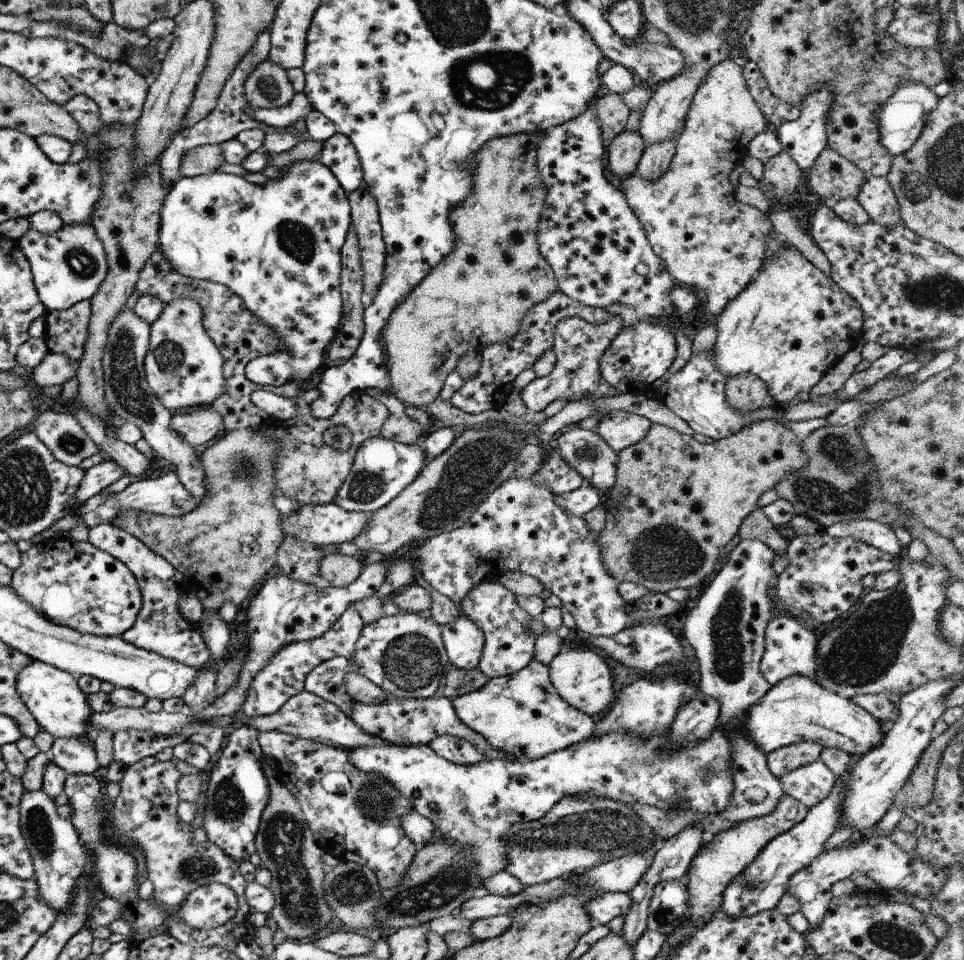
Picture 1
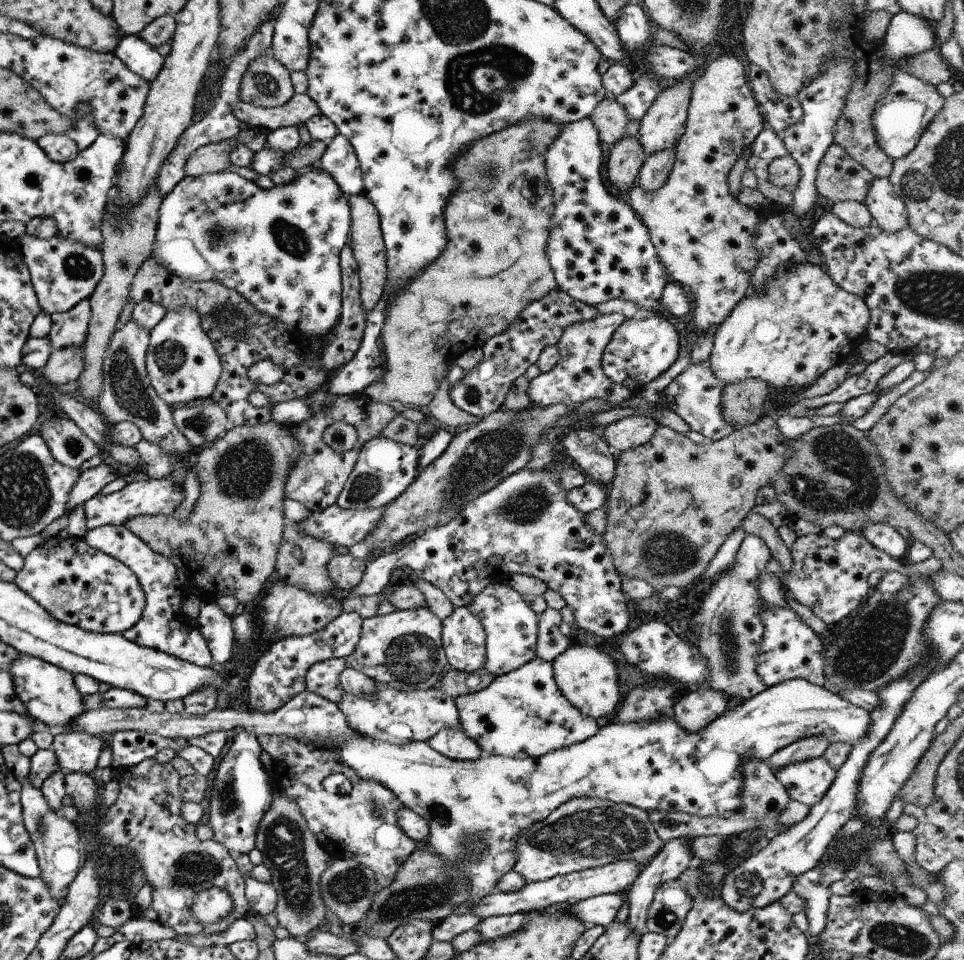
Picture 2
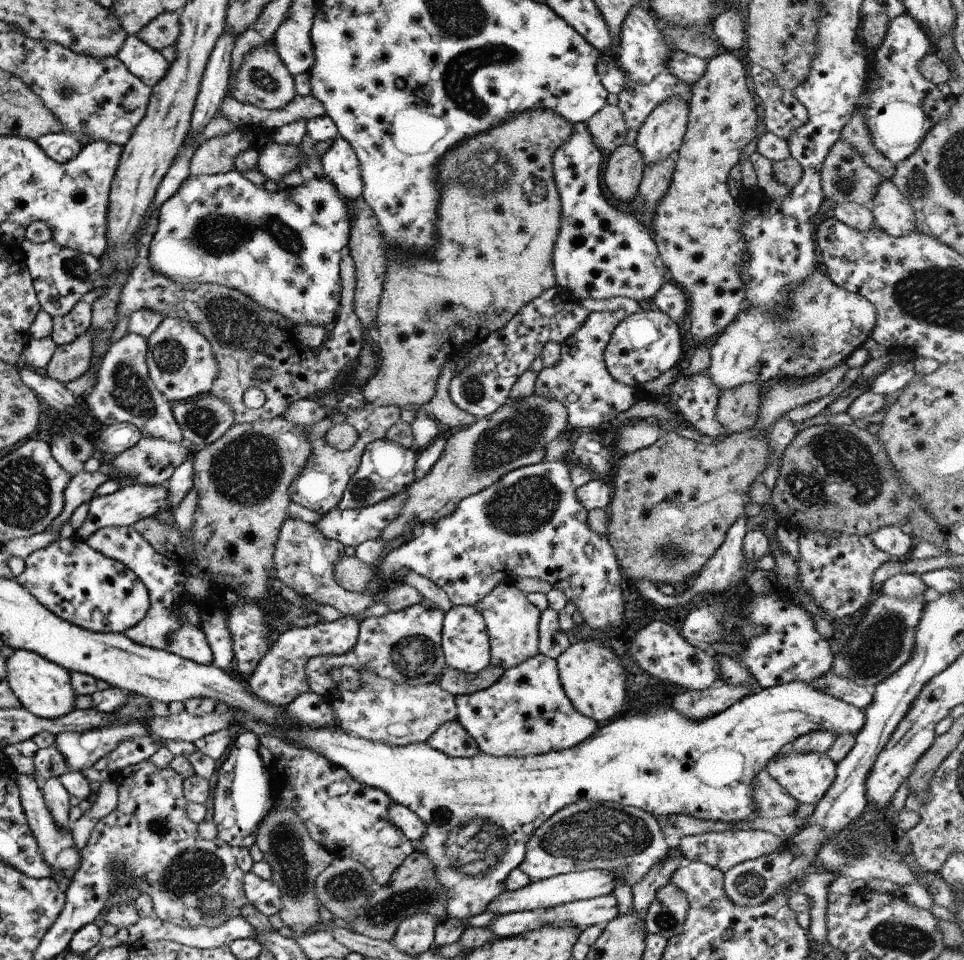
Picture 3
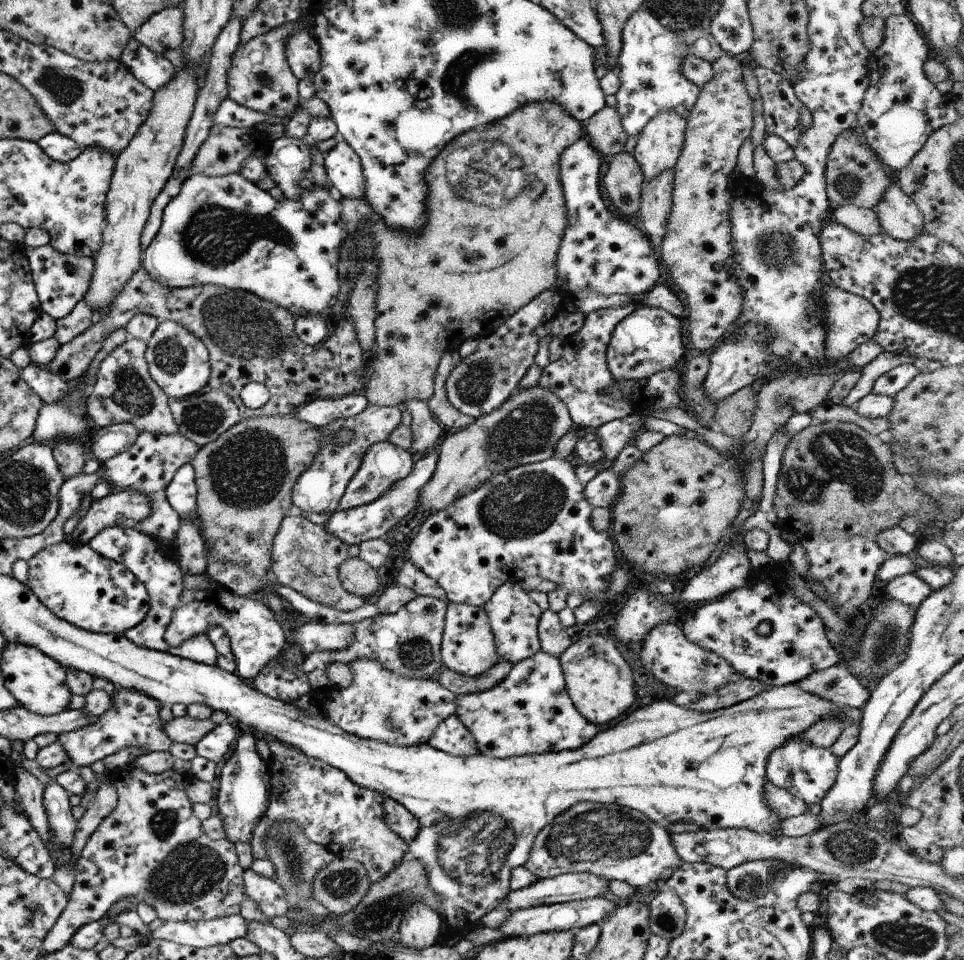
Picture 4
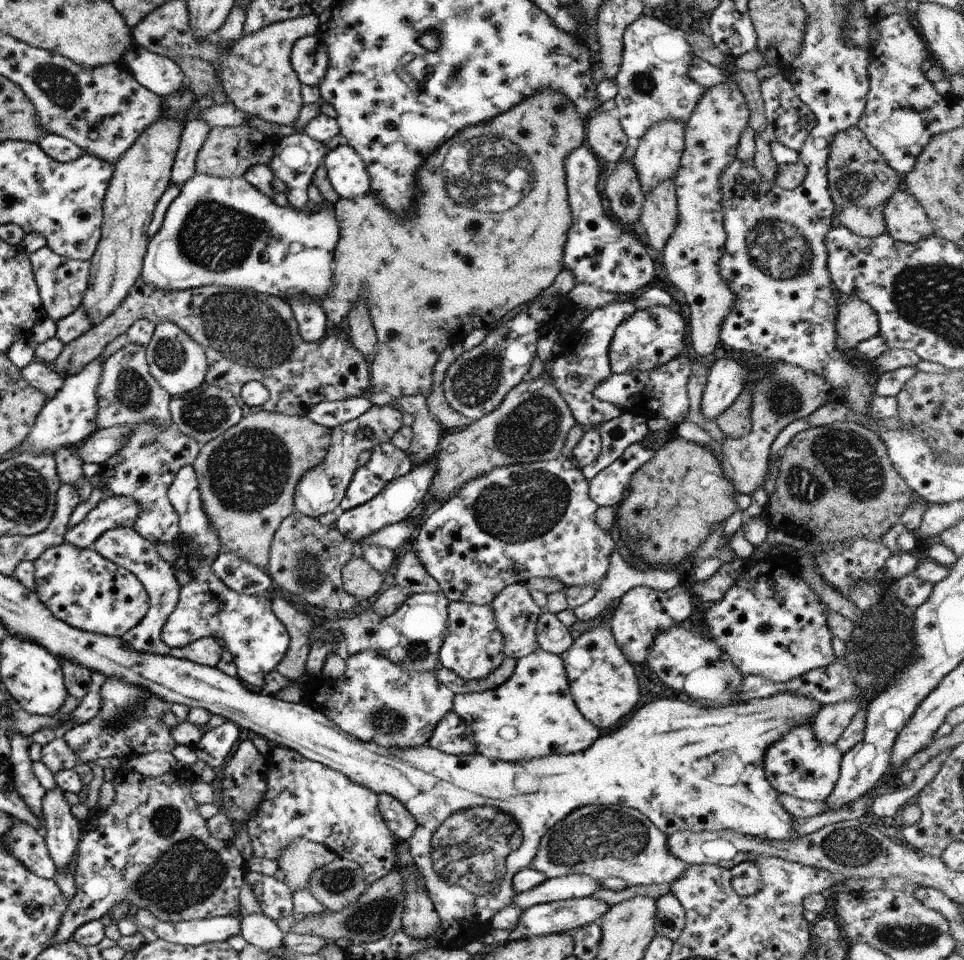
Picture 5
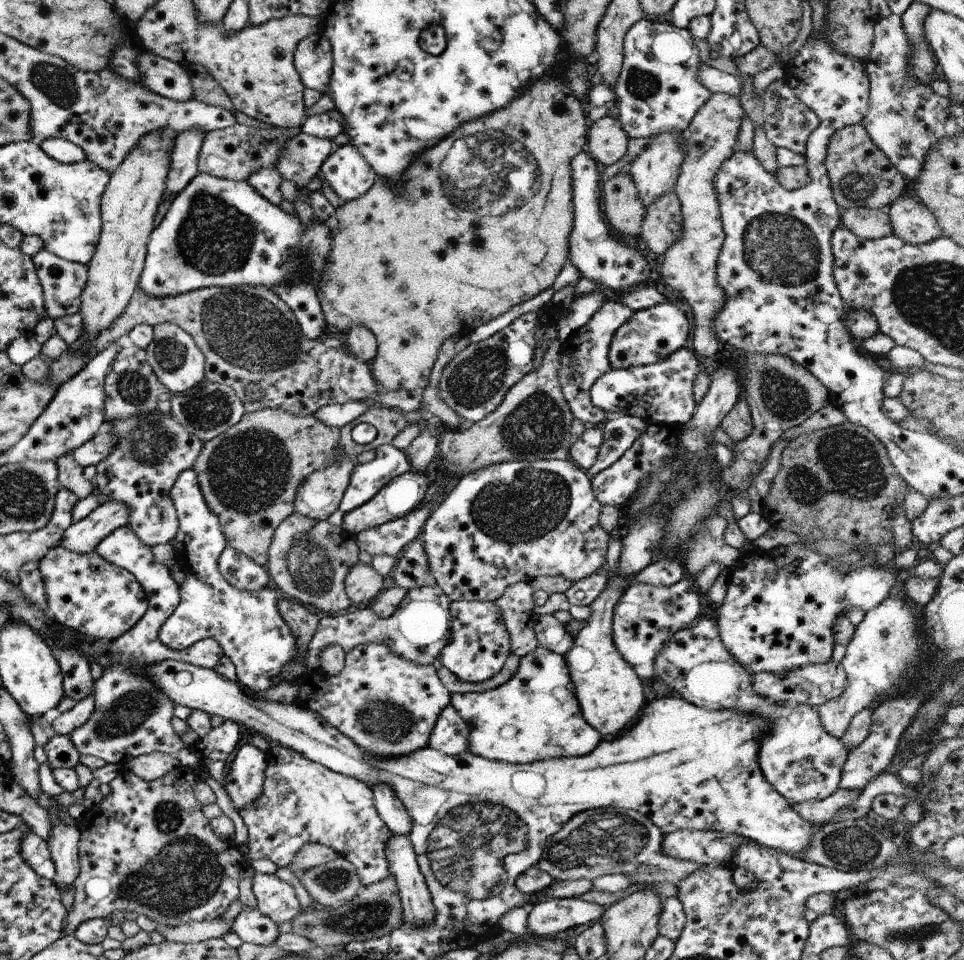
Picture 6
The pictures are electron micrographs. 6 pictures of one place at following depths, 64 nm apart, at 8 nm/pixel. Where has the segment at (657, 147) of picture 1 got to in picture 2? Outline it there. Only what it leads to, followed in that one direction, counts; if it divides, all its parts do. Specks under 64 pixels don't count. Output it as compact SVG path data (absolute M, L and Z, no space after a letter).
M675 148L656 151L646 156L637 176L637 184L643 189L655 191L667 181L675 161Z

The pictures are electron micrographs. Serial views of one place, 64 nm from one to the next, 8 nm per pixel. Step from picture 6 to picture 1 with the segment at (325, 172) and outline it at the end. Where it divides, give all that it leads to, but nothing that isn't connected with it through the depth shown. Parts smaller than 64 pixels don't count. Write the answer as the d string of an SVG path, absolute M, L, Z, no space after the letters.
M336 132L323 142L318 160L332 171L346 193L351 193L364 183L358 153L345 134Z

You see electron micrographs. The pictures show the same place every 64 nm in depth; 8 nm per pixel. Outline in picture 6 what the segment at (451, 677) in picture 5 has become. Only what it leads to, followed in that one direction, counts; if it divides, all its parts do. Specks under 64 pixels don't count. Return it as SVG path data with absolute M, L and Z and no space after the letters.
M510 653L500 672L494 673L491 677L488 677L488 680L477 683L460 680L453 672L442 665L438 665L437 675L441 683L451 693L481 693L507 683L518 672L521 659L514 653Z

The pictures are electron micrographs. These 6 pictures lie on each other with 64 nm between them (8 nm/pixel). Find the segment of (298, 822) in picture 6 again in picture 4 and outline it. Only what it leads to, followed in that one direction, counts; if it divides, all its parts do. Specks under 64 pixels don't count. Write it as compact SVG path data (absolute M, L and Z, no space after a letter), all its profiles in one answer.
M268 738L267 744L272 752L270 759L266 762L268 772L271 776L271 791L269 803L264 816L252 832L250 840L253 859L264 859L267 856L264 848L264 837L266 831L280 821L292 821L302 827L304 834L312 841L322 846L334 854L335 857L343 856L347 859L360 861L367 870L369 879L376 883L392 872L409 852L409 843L402 840L385 820L383 802L385 795L354 784L345 772L333 766L327 765L317 758L306 756L304 752L297 748L288 746L279 740Z

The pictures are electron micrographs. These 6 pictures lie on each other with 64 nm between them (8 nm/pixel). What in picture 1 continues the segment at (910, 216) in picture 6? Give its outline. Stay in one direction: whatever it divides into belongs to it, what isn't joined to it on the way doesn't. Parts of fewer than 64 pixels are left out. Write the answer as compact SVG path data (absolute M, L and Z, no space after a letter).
M867 177L856 200L872 221L886 228L902 222L900 205L887 177Z

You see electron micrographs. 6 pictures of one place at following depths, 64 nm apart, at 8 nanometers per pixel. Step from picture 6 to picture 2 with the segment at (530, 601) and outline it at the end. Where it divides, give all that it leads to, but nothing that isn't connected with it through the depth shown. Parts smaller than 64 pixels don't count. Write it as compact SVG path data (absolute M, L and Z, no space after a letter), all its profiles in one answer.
M495 582L486 585L467 606L468 610L482 623L486 633L486 652L483 668L491 675L499 677L512 672L537 656L537 615L510 585Z

